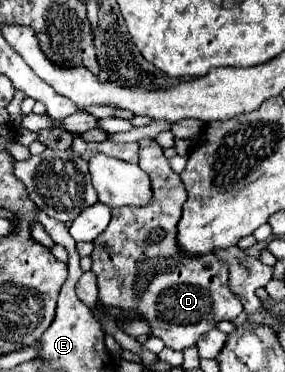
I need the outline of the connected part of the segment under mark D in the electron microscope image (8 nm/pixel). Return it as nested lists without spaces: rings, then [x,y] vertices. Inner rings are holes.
[[[139,140],[139,166],[151,178],[151,204],[143,208],[115,208],[107,230],[93,242],[95,250],[91,260],[99,286],[99,302],[107,308],[137,312],[141,320],[147,320],[151,328],[149,336],[161,338],[171,350],[183,350],[195,346],[217,322],[235,320],[243,312],[243,306],[227,286],[229,276],[223,262],[215,256],[189,256],[179,248],[177,224],[187,192],[179,174],[169,168],[163,148],[155,140]],[[157,276],[159,282],[155,282],[155,288],[159,288],[159,298],[155,294],[147,298],[147,288]]]

